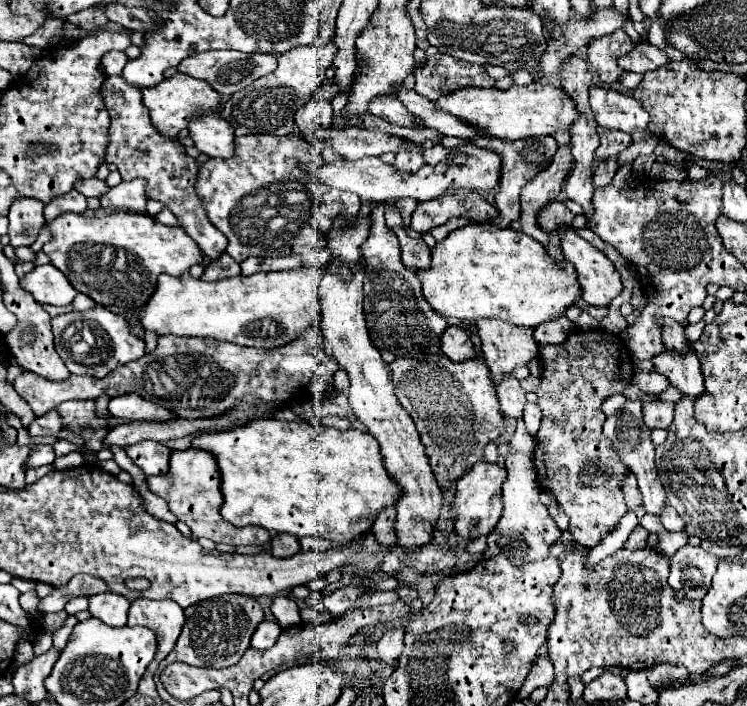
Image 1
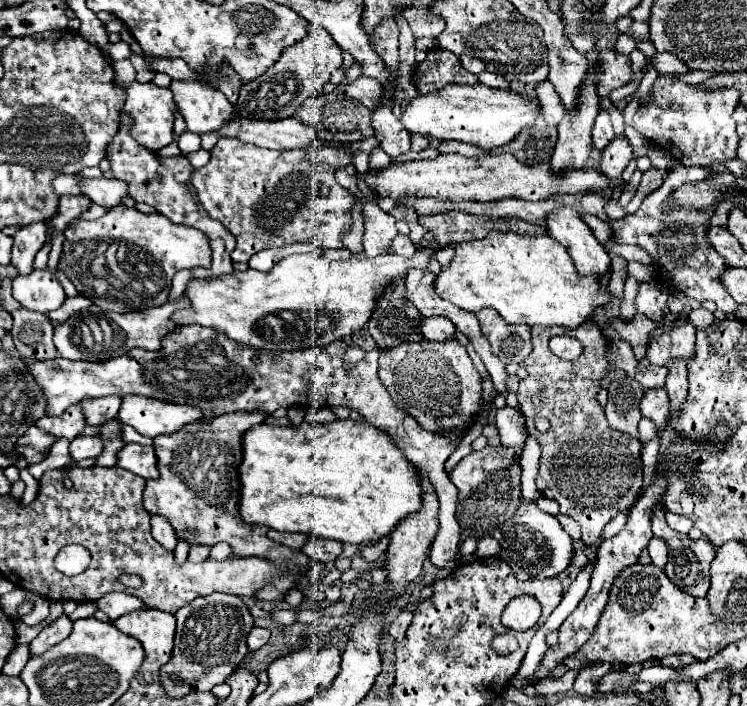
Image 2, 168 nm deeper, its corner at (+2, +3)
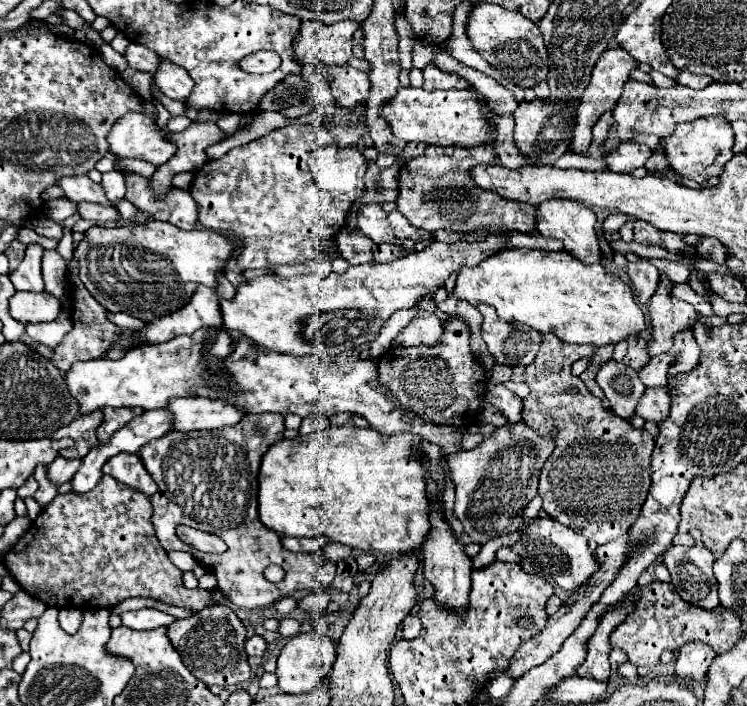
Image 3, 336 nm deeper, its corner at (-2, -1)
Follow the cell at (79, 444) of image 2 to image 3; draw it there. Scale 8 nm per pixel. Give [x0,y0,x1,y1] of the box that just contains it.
[48,456,82,484]

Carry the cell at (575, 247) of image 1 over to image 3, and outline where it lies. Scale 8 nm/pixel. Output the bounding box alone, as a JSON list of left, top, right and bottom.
[536,200,602,266]

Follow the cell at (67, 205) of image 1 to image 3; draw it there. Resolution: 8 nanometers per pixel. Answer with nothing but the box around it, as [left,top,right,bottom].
[78,202,120,220]

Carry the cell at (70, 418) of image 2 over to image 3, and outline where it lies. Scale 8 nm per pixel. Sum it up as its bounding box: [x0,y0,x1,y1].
[52,410,102,458]

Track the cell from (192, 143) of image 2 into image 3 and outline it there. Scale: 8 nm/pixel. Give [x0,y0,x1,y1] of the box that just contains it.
[166,116,192,132]

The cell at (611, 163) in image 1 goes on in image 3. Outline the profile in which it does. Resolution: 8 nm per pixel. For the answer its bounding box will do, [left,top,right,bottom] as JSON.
[604,142,652,174]

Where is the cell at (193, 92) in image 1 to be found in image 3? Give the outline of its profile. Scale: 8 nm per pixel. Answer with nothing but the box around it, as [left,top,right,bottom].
[108,98,176,166]

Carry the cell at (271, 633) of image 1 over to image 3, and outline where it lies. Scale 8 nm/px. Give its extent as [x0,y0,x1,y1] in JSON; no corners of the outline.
[246,636,266,656]

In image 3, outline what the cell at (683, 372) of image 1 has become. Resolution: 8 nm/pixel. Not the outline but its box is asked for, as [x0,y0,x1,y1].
[648,276,698,356]

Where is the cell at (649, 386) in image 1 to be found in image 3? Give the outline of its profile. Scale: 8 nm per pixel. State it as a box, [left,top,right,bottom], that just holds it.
[638,354,672,388]

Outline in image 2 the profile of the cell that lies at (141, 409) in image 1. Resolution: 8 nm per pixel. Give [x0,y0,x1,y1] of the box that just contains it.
[118,396,202,438]

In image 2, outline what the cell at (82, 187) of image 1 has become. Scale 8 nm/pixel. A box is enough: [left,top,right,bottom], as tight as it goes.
[52,174,80,196]

